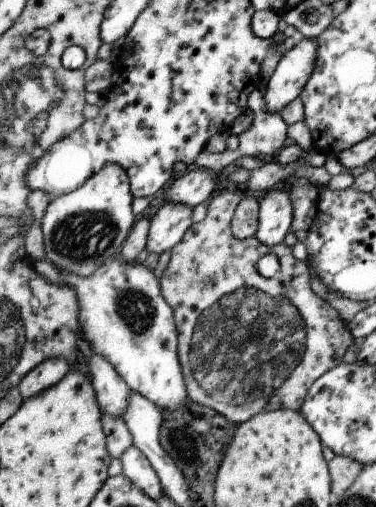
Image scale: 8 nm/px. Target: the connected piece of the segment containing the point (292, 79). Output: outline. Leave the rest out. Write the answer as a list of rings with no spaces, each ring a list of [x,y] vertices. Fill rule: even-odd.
[[[297,36],[288,46],[274,75],[266,83],[266,109],[281,113],[295,99],[301,97],[306,82],[315,69],[317,41]]]

